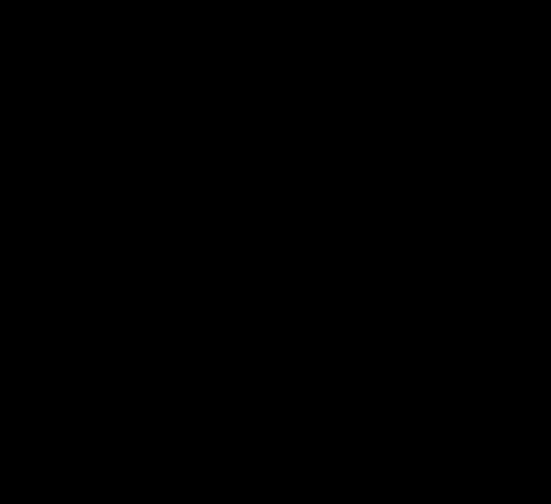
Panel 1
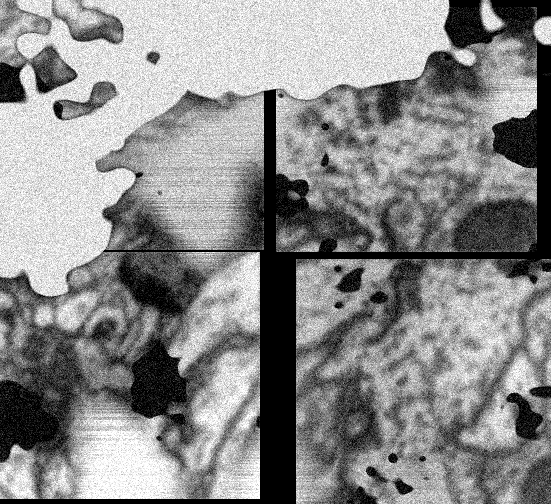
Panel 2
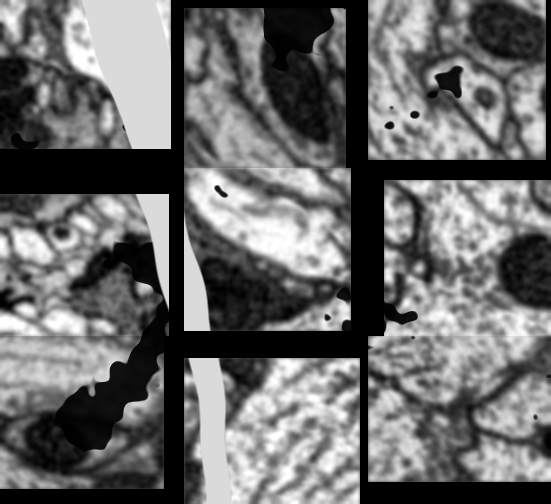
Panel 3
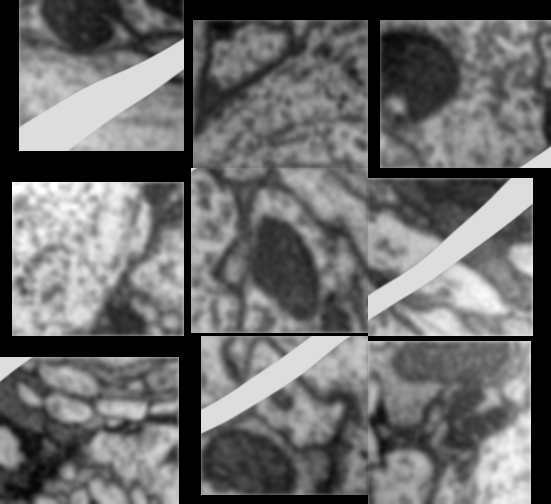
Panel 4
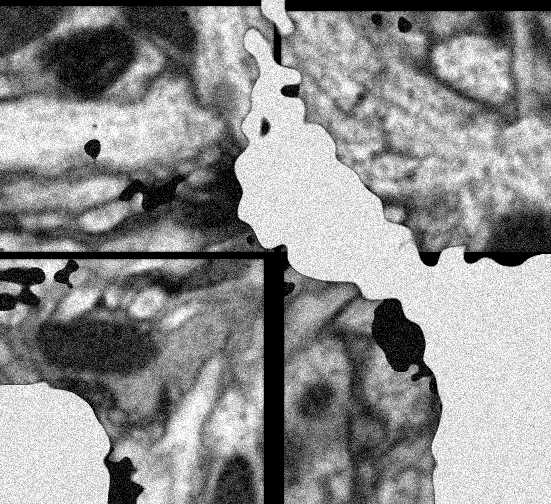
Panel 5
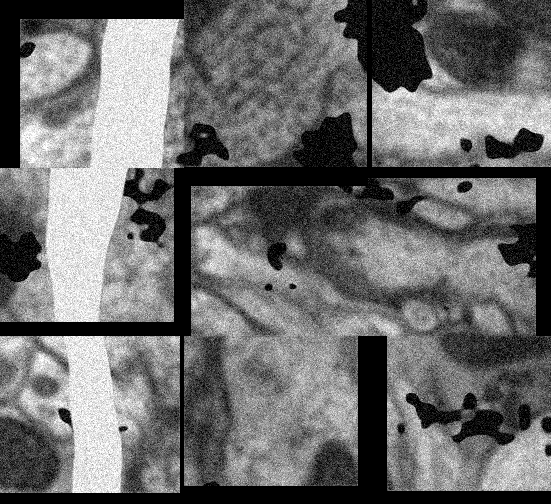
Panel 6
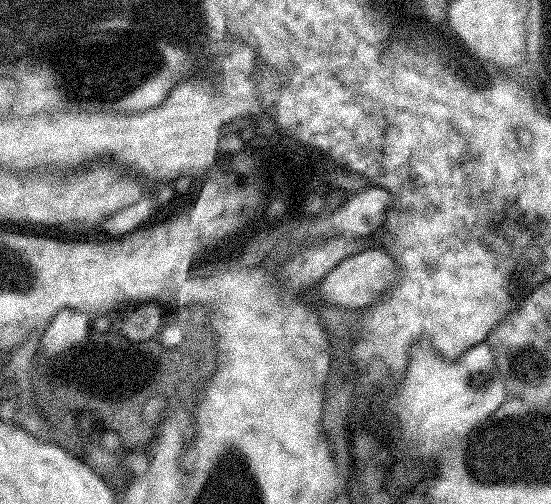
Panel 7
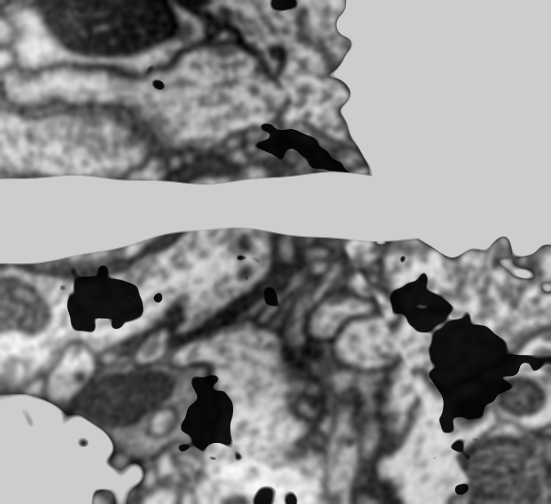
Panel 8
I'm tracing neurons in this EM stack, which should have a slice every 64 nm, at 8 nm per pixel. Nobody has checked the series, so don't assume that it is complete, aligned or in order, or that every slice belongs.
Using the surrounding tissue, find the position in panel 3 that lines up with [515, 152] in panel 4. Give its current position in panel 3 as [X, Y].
[451, 198]

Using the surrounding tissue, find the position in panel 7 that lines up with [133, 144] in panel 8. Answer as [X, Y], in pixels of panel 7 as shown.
[125, 181]

